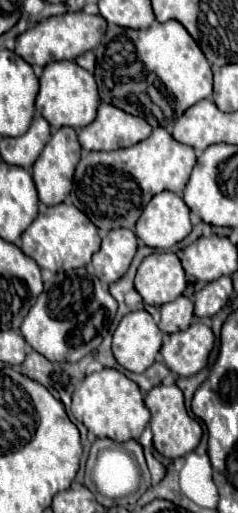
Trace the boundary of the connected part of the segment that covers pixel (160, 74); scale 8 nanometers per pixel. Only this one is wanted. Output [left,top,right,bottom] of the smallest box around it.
[95,21,213,131]

